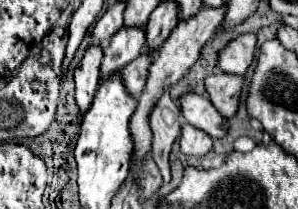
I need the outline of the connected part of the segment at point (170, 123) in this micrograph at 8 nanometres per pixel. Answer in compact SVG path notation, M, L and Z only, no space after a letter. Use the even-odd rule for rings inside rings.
M168 91L158 99L158 103L150 113L150 129L152 129L152 157L160 167L164 181L168 183L170 181L168 153L172 149L172 143L180 135L180 109L170 99Z

